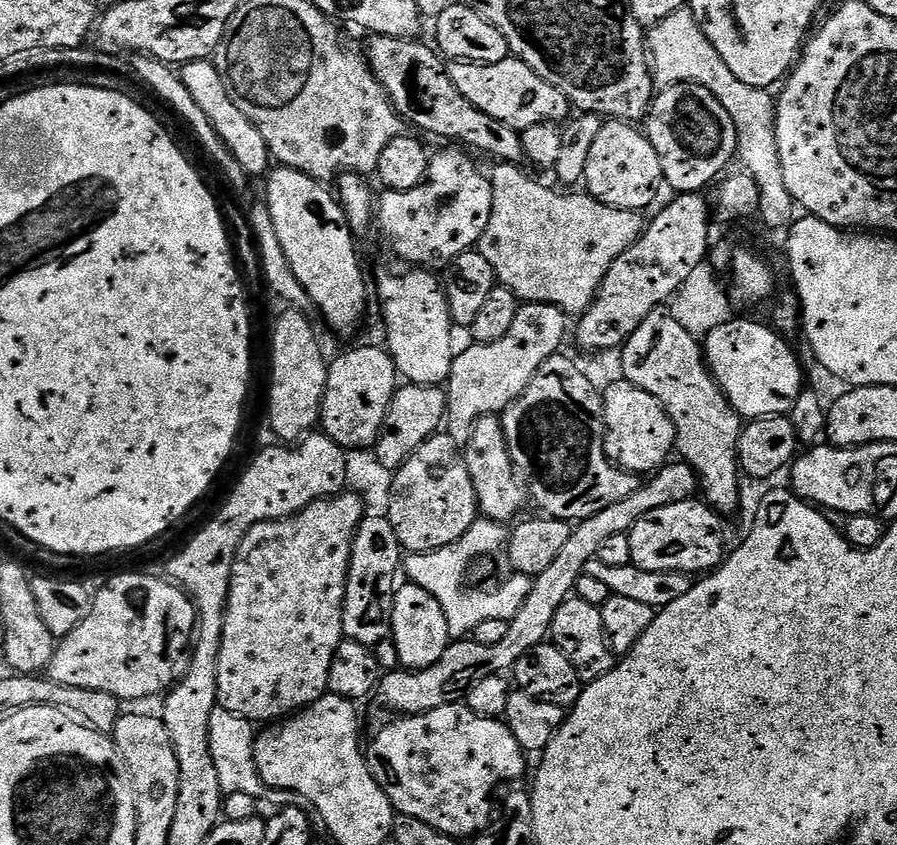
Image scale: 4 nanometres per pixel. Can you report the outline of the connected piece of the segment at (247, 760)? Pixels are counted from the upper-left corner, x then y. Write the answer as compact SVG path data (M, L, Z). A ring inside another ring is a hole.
M217 706L214 714L210 714L210 754L214 758L214 767L218 769L218 782L222 786L222 790L226 794L250 794L257 802L269 800L270 803L276 804L275 806L299 805L301 798L296 792L281 792L262 782L256 765L256 738L258 732L257 729L252 728L255 728L253 721L242 718L225 708Z

